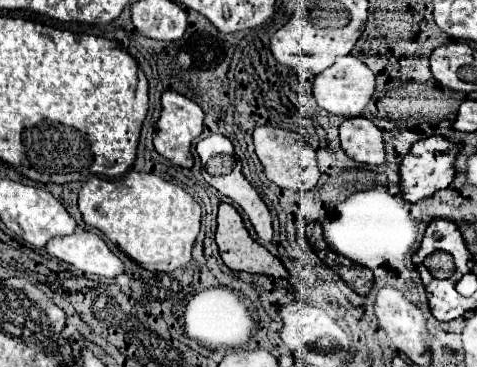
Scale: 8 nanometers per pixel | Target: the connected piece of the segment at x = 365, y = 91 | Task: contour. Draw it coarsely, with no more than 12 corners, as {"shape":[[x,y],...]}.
{"shape":[[339,56],[313,80],[329,114],[359,116],[375,74],[355,56]]}

